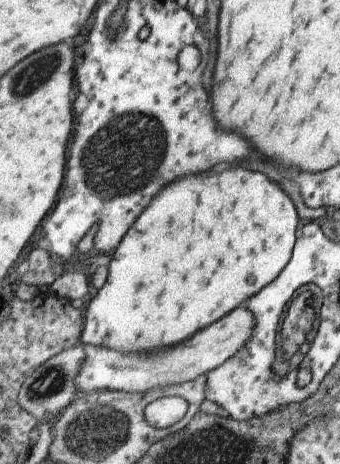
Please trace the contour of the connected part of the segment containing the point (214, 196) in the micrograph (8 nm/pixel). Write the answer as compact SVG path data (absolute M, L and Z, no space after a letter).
M242 166L220 176L182 176L162 188L134 220L107 268L107 282L85 307L84 345L130 353L159 351L191 338L254 297L282 273L290 261L300 220L289 195L266 174Z

